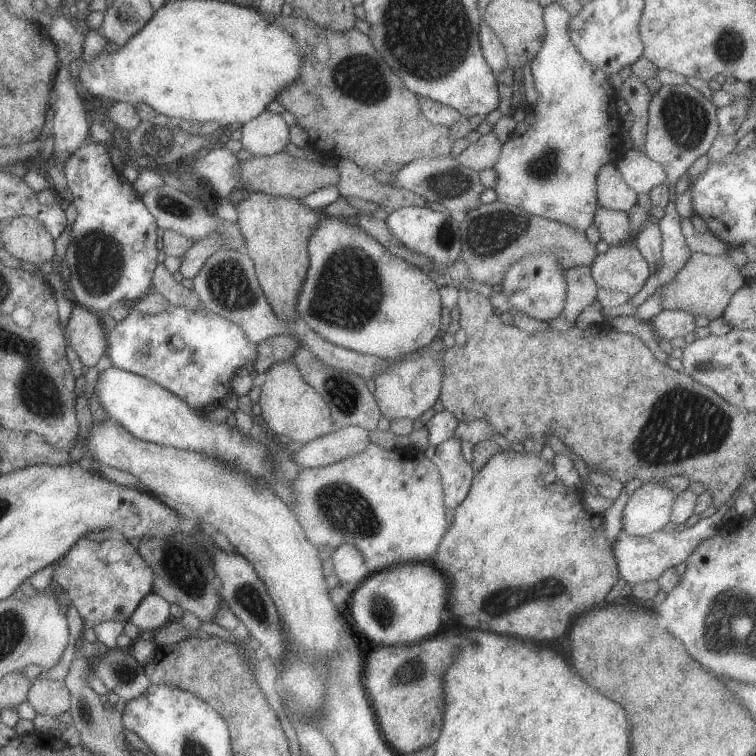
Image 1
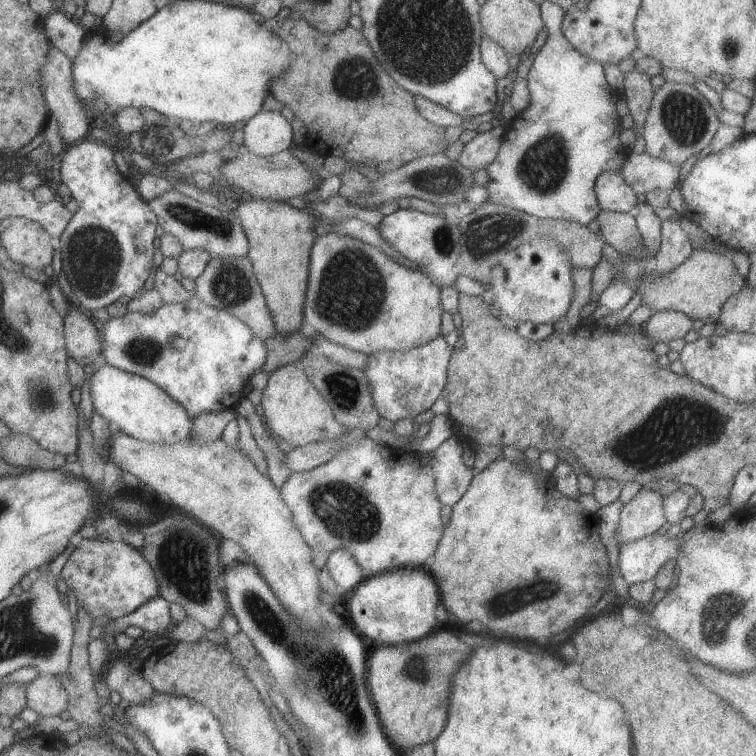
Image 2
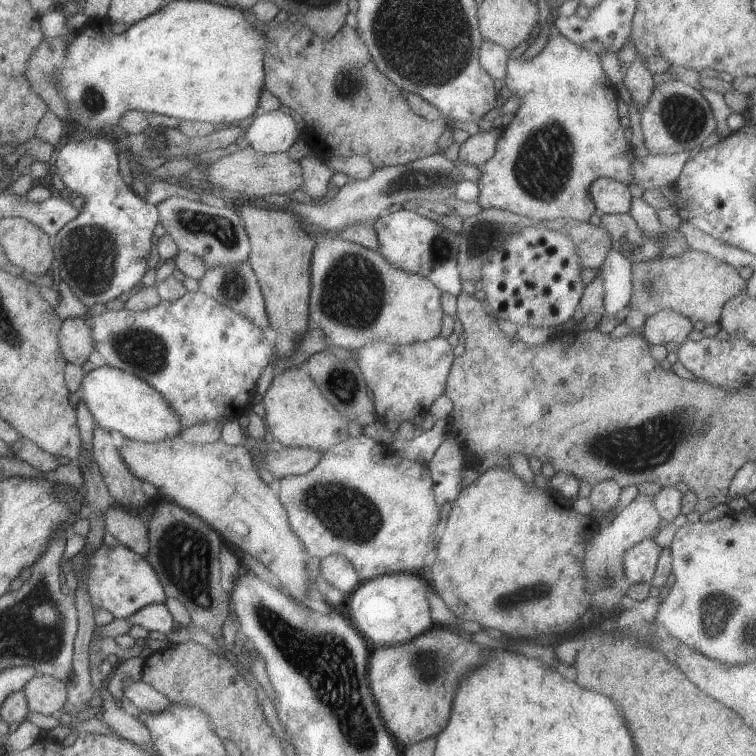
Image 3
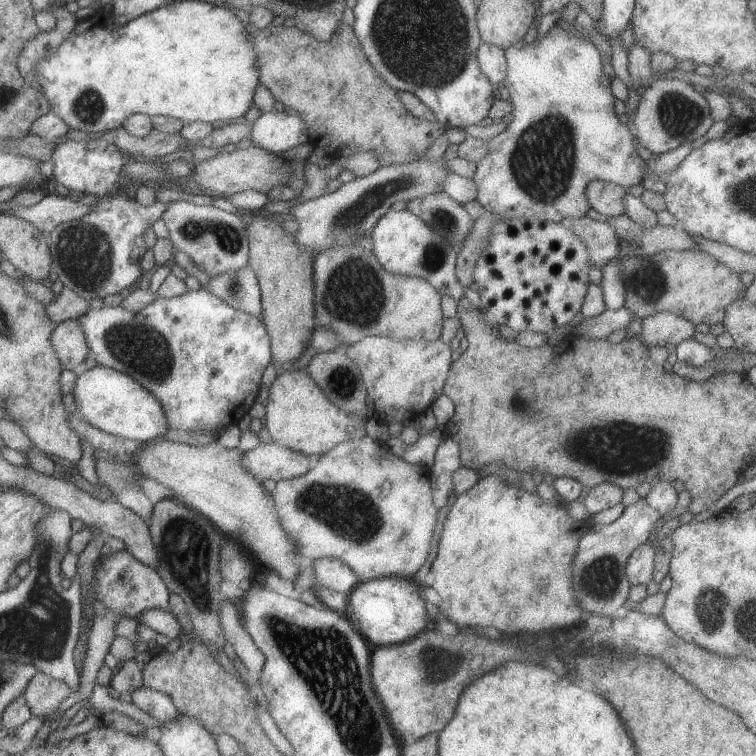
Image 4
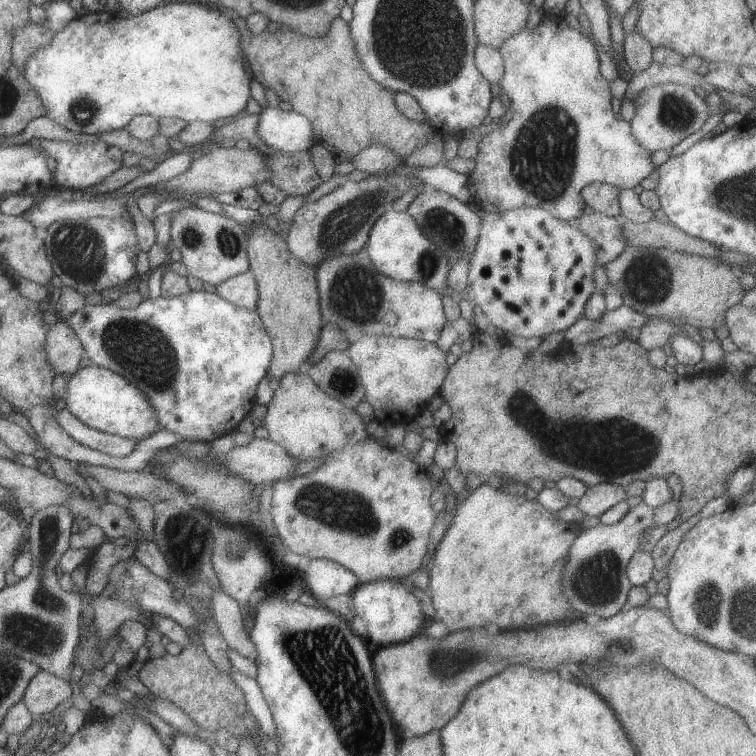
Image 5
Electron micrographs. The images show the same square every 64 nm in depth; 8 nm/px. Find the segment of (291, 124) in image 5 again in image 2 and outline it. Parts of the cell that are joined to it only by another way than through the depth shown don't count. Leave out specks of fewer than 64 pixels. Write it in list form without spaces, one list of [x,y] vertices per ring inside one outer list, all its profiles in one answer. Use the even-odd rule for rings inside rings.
[[[259,112],[243,126],[243,146],[257,156],[275,156],[293,146],[291,122],[281,112]]]

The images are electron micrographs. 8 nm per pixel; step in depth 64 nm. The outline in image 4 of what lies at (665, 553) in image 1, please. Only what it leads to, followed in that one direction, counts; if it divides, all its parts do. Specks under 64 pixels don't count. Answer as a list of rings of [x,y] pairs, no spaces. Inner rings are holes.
[[[645,542],[629,554],[627,566],[625,566],[629,586],[649,584],[649,580],[653,580],[653,568],[655,568],[655,548],[653,546],[655,546],[653,542]]]

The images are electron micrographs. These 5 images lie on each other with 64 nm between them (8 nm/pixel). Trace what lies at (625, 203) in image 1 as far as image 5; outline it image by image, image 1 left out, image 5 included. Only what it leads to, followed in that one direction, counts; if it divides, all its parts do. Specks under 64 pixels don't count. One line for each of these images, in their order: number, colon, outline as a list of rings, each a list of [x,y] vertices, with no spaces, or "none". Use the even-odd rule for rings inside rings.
2: [[[601,172],[595,180],[595,194],[597,194],[597,208],[607,212],[625,212],[633,214],[637,208],[635,192],[629,184],[623,182],[621,174],[617,172]]]
3: [[[613,178],[593,180],[589,194],[597,206],[597,214],[627,214],[631,210],[633,198],[627,184]]]
4: [[[593,180],[587,184],[585,198],[587,204],[609,218],[623,216],[625,214],[625,188],[613,182],[603,182],[603,180]]]
5: [[[589,184],[581,190],[585,206],[591,206],[595,214],[617,218],[621,216],[619,208],[619,188],[611,184]]]

